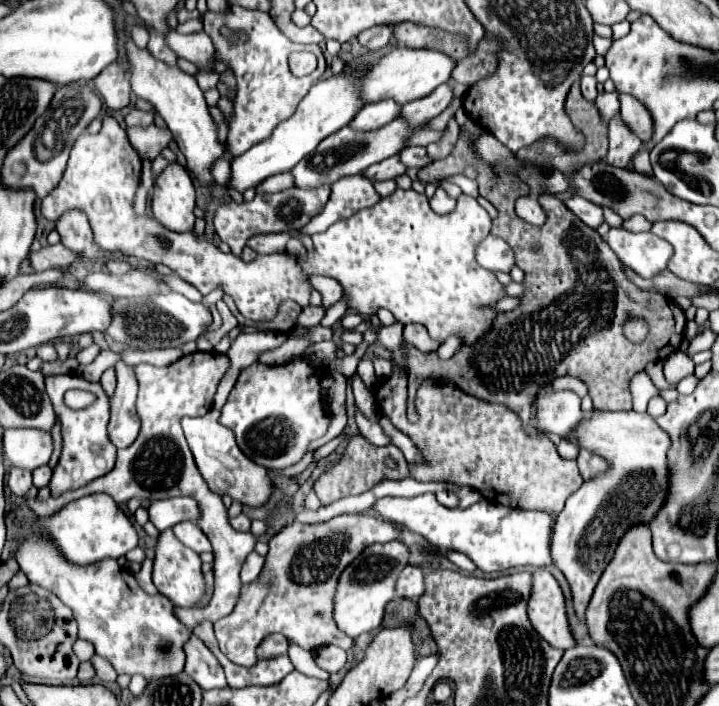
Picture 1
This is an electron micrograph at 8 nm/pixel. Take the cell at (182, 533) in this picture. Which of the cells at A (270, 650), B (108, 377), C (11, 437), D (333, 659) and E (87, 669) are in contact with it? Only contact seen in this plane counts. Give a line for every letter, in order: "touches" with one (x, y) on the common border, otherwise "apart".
A: apart
B: apart
C: apart
D: apart
E: apart

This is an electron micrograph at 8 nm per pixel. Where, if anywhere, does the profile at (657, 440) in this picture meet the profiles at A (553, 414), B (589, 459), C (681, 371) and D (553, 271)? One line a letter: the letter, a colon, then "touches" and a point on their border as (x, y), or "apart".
A: touches (576, 425)
B: touches (598, 456)
C: apart
D: touches (612, 409)

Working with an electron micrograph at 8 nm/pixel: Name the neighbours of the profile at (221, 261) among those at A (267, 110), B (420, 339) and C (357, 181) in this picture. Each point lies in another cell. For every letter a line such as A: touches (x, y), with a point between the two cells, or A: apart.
A: apart
B: touches (432, 337)
C: touches (348, 217)

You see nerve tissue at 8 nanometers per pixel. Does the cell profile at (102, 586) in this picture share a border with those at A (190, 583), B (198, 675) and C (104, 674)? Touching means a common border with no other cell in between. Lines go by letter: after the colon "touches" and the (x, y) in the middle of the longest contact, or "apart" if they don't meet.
A: touches (166, 598)
B: touches (184, 652)
C: touches (108, 662)

